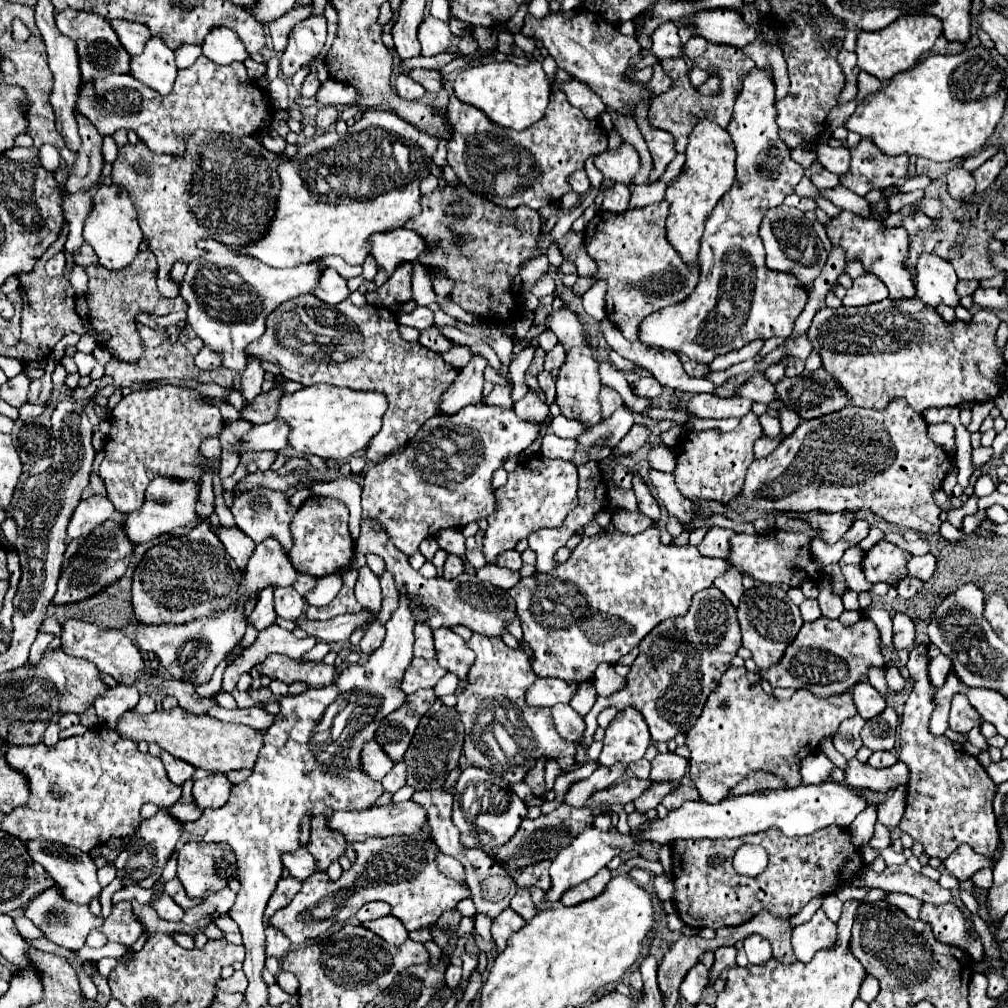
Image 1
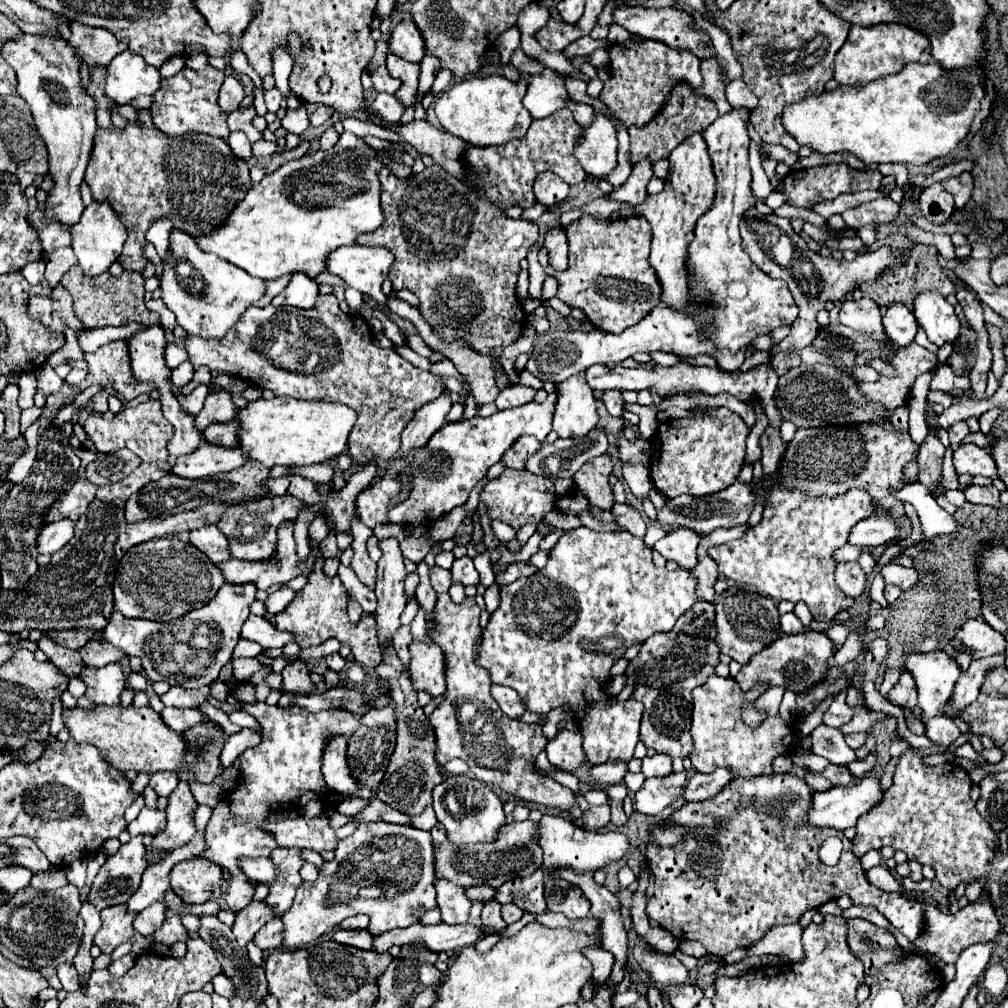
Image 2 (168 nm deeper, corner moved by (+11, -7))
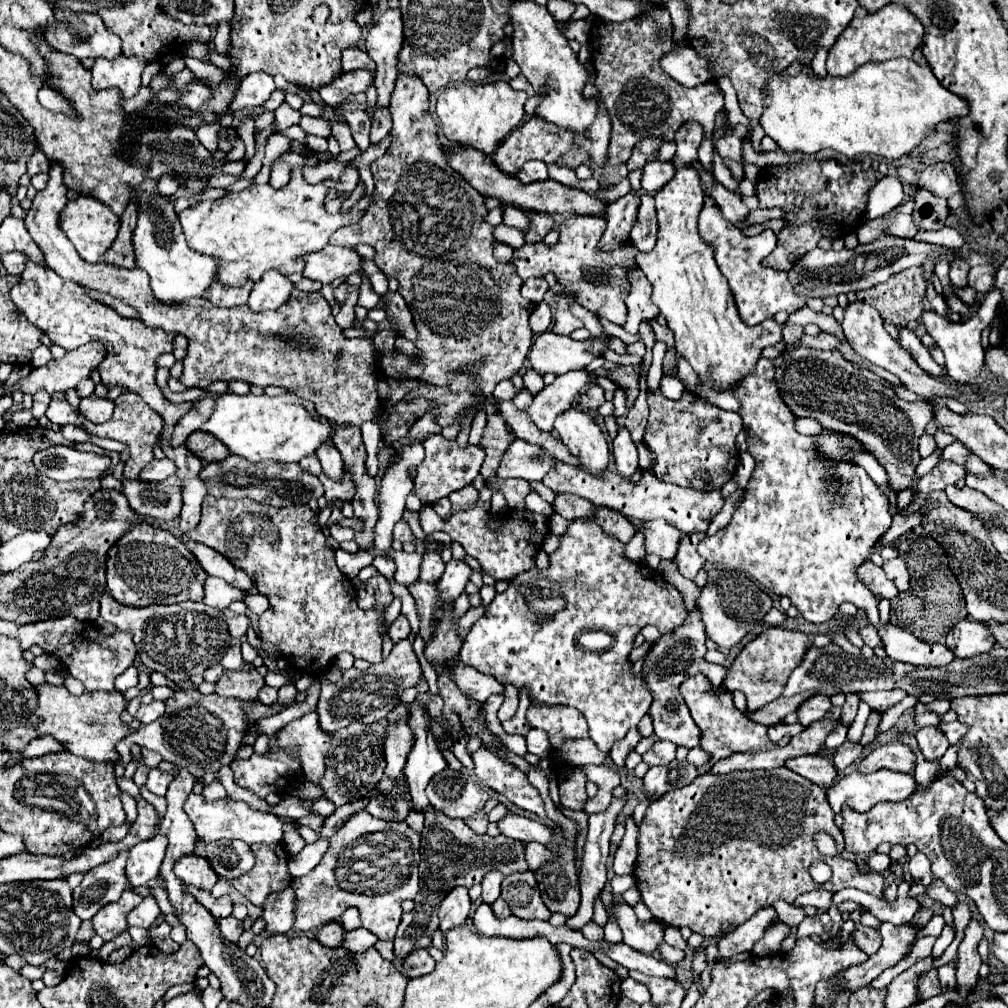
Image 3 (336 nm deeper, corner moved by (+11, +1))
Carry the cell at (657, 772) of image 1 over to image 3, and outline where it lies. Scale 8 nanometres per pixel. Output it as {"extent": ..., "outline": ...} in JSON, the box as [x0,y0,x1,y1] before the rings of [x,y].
{"extent":[642,740,676,766],"outline":[[[656,740],[654,746],[642,756],[642,760],[650,766],[664,766],[676,758],[676,744],[668,740]]]}

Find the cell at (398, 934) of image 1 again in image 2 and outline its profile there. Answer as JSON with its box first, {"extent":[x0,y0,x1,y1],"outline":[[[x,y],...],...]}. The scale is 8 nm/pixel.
{"extent":[332,930,374,950],"outline":[[[336,930],[332,934],[332,940],[346,944],[346,946],[356,946],[362,950],[372,950],[372,940],[374,936],[368,930]]]}

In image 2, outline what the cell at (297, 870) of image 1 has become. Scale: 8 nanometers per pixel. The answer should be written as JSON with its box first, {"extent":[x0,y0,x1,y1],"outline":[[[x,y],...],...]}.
{"extent":[240,858,276,882],"outline":[[[244,858],[240,860],[240,870],[256,882],[276,880],[276,866],[268,858]]]}

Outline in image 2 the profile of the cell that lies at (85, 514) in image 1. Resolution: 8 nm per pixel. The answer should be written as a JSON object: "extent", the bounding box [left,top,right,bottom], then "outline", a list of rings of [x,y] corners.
{"extent":[38,520,74,554],"outline":[[[58,520],[44,526],[38,536],[40,554],[54,554],[56,550],[64,548],[64,544],[68,544],[68,540],[72,538],[74,524],[74,520]]]}

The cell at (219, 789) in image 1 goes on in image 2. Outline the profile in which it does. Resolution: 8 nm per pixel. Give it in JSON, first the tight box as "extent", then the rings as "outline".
{"extent":[146,782,198,864],"outline":[[[180,782],[176,790],[168,796],[168,808],[166,808],[168,826],[164,832],[154,836],[154,842],[146,854],[148,864],[154,864],[158,860],[156,852],[160,850],[172,852],[178,846],[184,846],[192,840],[192,836],[196,834],[196,822],[194,822],[196,808],[198,808],[198,802],[190,786],[186,782]]]}

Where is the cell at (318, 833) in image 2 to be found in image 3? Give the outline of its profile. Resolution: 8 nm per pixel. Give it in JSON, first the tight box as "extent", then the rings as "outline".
{"extent":[184,794,282,844],"outline":[[[190,794],[188,800],[184,802],[184,812],[192,820],[196,834],[202,842],[214,842],[220,838],[238,838],[244,840],[246,844],[254,842],[266,842],[266,844],[278,844],[282,840],[282,822],[270,814],[270,812],[258,812],[248,808],[244,802],[236,800],[206,800],[204,796]]]}

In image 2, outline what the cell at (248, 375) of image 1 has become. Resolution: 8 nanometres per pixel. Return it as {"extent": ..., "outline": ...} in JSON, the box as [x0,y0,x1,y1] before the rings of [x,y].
{"extent":[194,390,238,432],"outline":[[[228,390],[214,392],[206,398],[206,404],[204,404],[202,412],[194,418],[196,428],[202,432],[212,422],[232,420],[232,418],[236,418],[236,412],[238,412],[238,406],[232,402],[232,394]]]}

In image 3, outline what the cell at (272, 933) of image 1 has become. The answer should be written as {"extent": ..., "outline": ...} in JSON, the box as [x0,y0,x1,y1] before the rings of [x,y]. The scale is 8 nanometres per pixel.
{"extent":[262,886,296,932],"outline":[[[292,886],[284,892],[276,892],[276,896],[270,896],[268,902],[262,908],[262,918],[268,922],[266,932],[288,932],[294,924],[294,912],[296,912],[296,896],[292,892]]]}

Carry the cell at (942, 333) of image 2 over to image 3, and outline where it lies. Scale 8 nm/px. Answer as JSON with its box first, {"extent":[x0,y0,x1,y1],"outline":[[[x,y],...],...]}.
{"extent":[922,289,1002,386],"outline":[[[996,289],[992,290],[980,304],[975,315],[964,323],[950,322],[948,318],[944,318],[944,316],[940,316],[932,310],[926,310],[922,314],[922,322],[926,326],[926,332],[936,340],[936,344],[944,352],[946,372],[948,372],[950,380],[954,380],[956,384],[974,386],[978,382],[978,376],[980,376],[982,366],[984,366],[984,348],[980,344],[980,334],[982,334],[984,328],[995,320],[995,312],[1000,302],[1002,302],[1001,292]]]}

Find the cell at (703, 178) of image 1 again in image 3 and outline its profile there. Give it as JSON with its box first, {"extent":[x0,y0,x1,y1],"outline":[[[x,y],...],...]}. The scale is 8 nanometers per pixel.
{"extent":[636,122,782,392],"outline":[[[684,122],[676,132],[674,142],[678,146],[674,156],[676,174],[656,194],[658,244],[652,252],[637,254],[636,264],[654,286],[652,302],[660,308],[668,328],[674,332],[678,356],[690,362],[702,382],[710,378],[710,386],[724,392],[736,388],[742,378],[754,372],[762,350],[782,340],[782,326],[774,320],[764,320],[756,326],[748,326],[740,320],[730,286],[714,262],[714,252],[698,234],[698,214],[704,204],[704,190],[698,172],[690,162],[698,158],[702,126]]]}

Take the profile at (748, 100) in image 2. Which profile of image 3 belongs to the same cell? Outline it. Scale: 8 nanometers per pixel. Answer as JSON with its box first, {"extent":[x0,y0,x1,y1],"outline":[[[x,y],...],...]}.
{"extent":[590,4,724,166],"outline":[[[652,4],[650,10],[636,16],[636,20],[592,20],[590,62],[596,70],[596,88],[612,120],[610,160],[614,166],[624,164],[644,136],[660,136],[660,140],[672,142],[674,132],[688,120],[700,122],[706,136],[714,136],[714,116],[724,106],[724,94],[714,82],[686,88],[662,72],[660,56],[674,48],[670,28],[670,12]]]}

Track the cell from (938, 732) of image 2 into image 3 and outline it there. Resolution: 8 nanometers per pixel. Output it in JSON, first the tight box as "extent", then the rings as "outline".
{"extent":[916,728,948,760],"outline":[[[922,728],[916,734],[916,740],[920,744],[920,750],[924,754],[926,760],[940,760],[944,756],[944,752],[948,750],[948,740],[942,732],[938,732],[936,728]]]}

